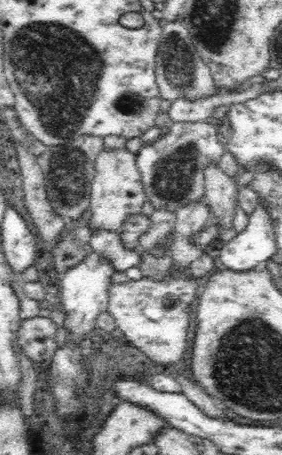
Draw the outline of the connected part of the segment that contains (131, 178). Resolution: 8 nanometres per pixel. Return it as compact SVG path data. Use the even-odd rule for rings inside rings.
M106 150L98 155L95 162L95 177L90 191L90 221L88 229L106 229L120 234L122 225L130 215L141 213L142 205L146 203L146 195L142 186L142 177L136 164L137 155L127 151Z

